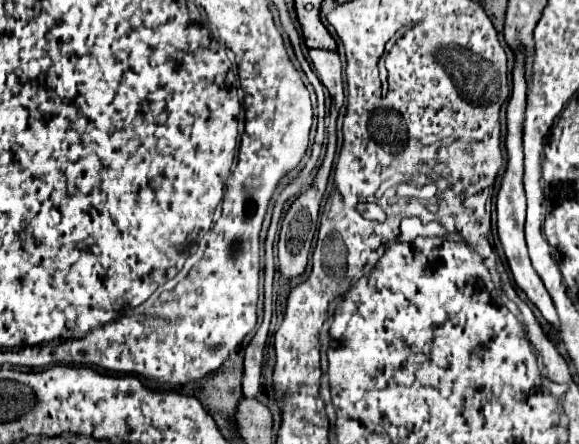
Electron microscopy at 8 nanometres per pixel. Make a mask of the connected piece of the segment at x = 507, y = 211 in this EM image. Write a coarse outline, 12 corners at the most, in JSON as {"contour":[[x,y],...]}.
{"contour":[[516,57],[508,101],[508,169],[496,201],[498,235],[516,285],[556,329],[556,307],[526,241],[522,125],[526,85]]}

